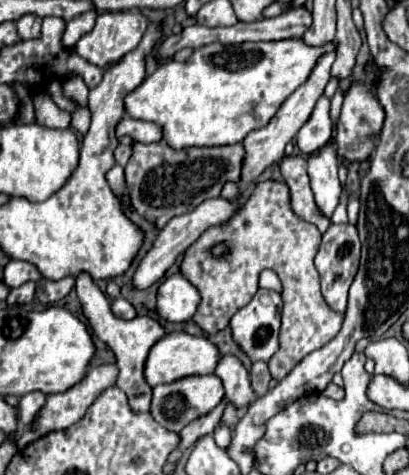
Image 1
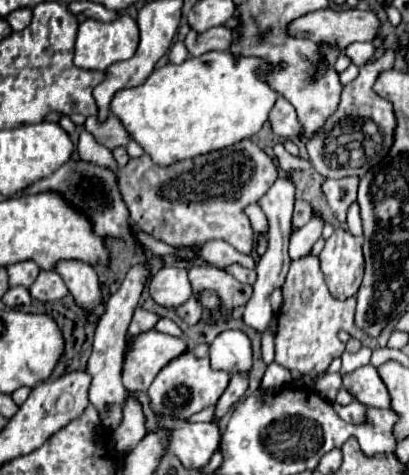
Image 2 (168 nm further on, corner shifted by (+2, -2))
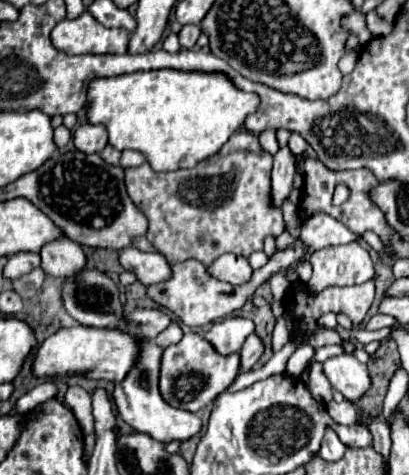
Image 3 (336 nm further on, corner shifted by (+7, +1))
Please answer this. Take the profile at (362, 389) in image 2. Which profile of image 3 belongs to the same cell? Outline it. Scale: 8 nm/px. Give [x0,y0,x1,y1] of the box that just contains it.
[324,355,372,403]

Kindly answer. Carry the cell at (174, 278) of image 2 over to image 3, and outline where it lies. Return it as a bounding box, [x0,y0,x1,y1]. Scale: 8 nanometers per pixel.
[120,247,172,287]

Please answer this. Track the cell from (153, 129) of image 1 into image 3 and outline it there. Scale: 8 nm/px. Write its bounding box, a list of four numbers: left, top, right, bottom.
[74,123,108,153]

